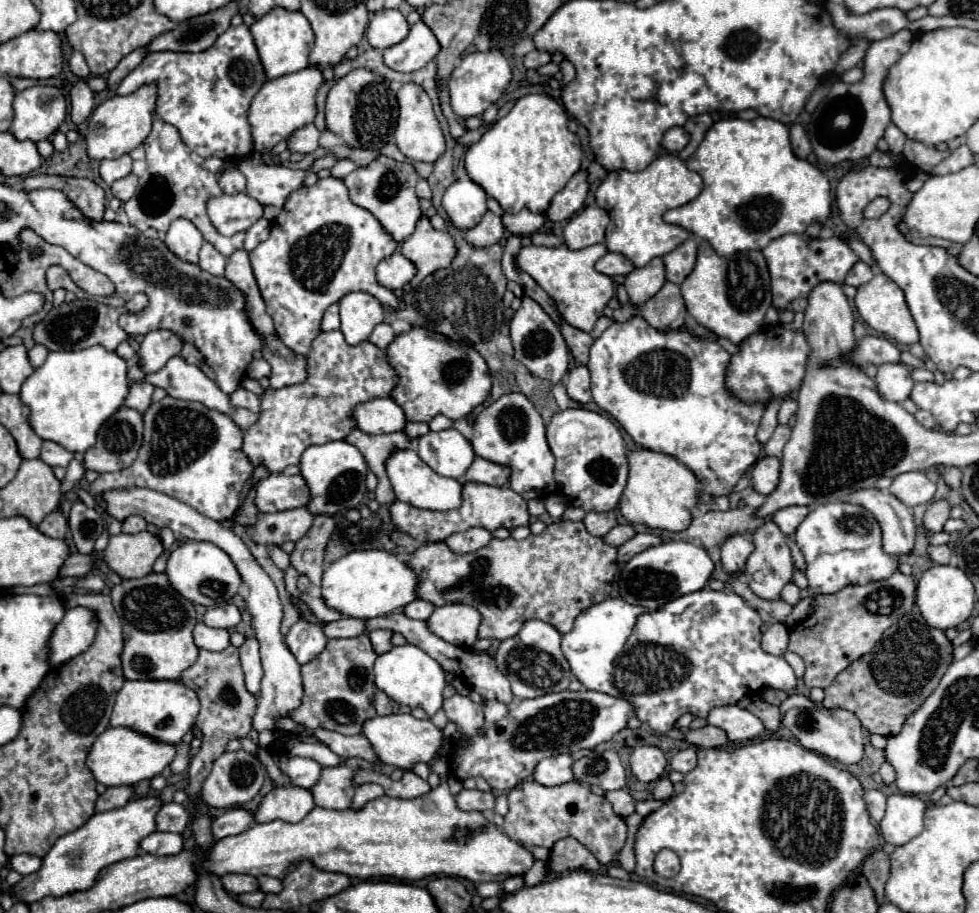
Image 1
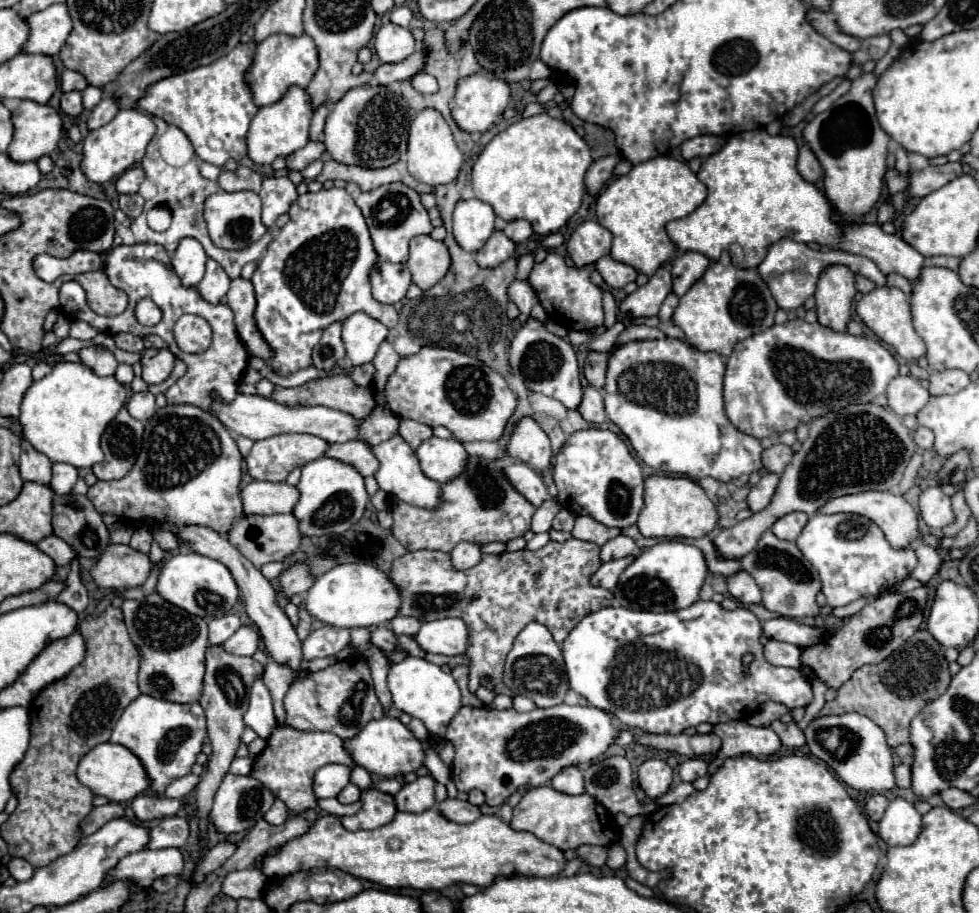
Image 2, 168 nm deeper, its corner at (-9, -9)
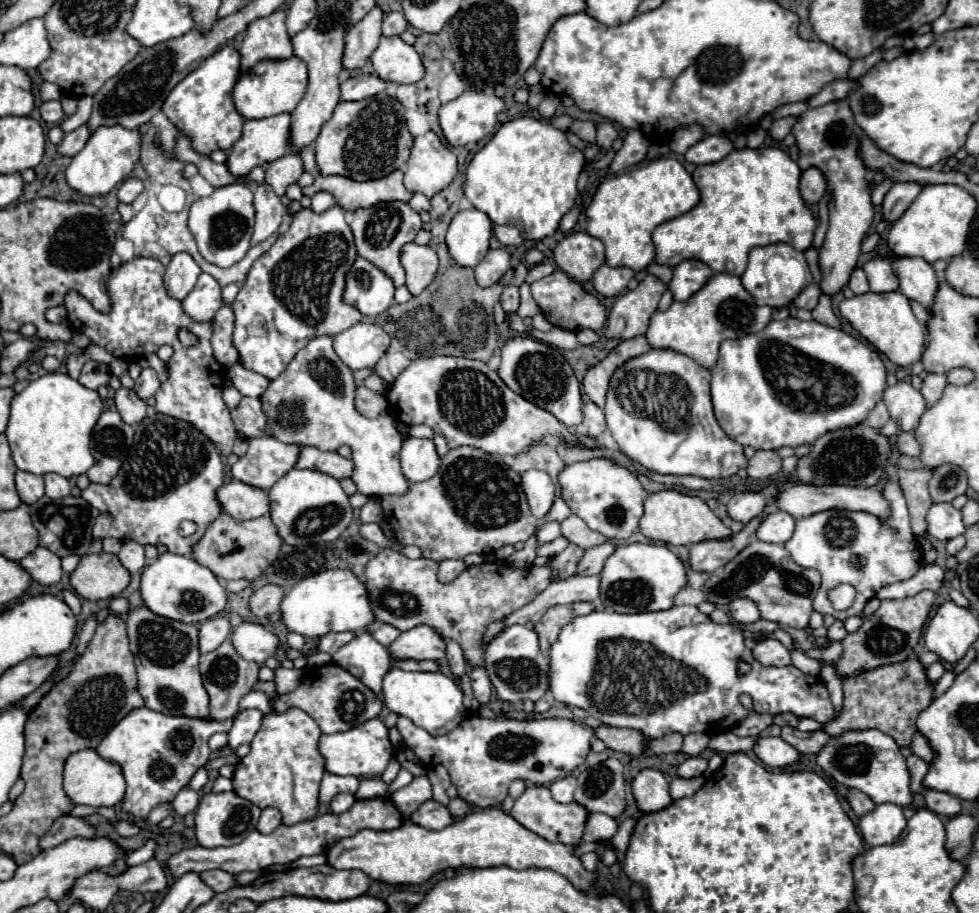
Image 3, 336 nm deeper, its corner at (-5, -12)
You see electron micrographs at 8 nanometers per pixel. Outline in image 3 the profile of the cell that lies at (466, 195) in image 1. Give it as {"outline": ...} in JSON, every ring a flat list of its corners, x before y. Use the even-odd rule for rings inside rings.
{"outline":[[478,209,460,211,454,215,446,245,452,259,462,267,476,267,488,253,488,241,492,235,492,221]]}

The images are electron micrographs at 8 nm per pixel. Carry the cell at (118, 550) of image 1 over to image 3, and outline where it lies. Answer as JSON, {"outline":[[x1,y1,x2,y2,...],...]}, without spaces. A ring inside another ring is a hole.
{"outline":[[90,553,80,559,70,573,70,585,76,593,90,601,112,599,120,595,130,583,130,573,118,563,116,555]]}

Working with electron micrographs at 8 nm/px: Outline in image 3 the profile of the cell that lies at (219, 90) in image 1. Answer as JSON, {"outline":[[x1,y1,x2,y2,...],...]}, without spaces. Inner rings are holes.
{"outline":[[224,45,220,51,208,57,198,69,186,75,166,97,162,111,182,133,190,135,194,149,202,155,210,155,216,149,230,151,230,147,242,135,244,119,232,103,232,89,238,81,238,73,240,73,240,53,234,47]]}

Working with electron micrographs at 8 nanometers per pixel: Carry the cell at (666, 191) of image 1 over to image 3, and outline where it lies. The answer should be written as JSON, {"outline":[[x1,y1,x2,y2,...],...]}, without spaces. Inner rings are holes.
{"outline":[[660,157,604,179,598,185,590,207,586,209,586,233,604,243,606,265,644,271,654,261,652,231,660,223,690,211,698,201,700,193,682,163,674,157]]}

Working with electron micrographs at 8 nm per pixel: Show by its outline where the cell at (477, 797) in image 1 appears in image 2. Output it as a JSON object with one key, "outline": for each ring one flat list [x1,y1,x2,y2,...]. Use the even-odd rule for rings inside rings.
{"outline":[[446,798,444,802,438,804,438,810,452,822,458,822,458,824,468,824,468,822,474,822,482,816,482,810,480,806,474,806,470,802,462,802,462,800,452,800,452,798]]}

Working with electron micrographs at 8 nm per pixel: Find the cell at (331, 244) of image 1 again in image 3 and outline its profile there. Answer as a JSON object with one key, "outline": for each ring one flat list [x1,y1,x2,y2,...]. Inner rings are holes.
{"outline":[[332,207,320,215,314,213,312,209,300,209,294,215,290,229,278,237,278,241,266,255,262,255,262,259,258,259,252,265,244,287,238,291,232,303,234,311,232,343,240,355,240,363,266,379,276,379,294,359,298,349,302,349,310,339,320,335,334,337,352,327,354,323,362,321,364,317,358,315,354,307,346,307,346,303,342,303,342,283,354,259,356,259,354,237,344,221,344,211,340,207]]}

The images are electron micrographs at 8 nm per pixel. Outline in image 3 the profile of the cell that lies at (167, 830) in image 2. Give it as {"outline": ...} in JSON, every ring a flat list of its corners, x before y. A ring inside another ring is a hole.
{"outline":[[148,841,144,847,136,849,134,853,130,853,130,855,126,857,126,865,128,865,128,867,134,867,134,865,140,865,140,863,150,861,152,855,154,855,154,847,156,847,156,843,154,843,154,841]]}

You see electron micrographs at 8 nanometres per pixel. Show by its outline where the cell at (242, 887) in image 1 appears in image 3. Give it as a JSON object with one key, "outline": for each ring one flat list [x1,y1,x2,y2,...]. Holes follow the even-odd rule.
{"outline":[[212,869,212,871,204,871,204,873,200,873,200,879,202,879,208,887,212,887,216,893,228,891,232,885,236,885,234,875,226,873,226,871,218,871,218,869]]}

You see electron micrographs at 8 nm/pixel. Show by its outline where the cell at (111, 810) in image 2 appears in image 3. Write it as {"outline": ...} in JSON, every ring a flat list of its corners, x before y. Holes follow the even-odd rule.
{"outline":[[62,815,52,823,50,831,40,839,40,849,56,847,56,845,60,845,72,837,90,839,92,835,94,835,94,827,88,825,84,819,78,819,72,815]]}

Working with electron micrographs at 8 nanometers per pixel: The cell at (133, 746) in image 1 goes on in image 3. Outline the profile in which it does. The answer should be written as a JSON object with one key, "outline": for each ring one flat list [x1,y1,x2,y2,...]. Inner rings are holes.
{"outline":[[84,749,72,753,64,765,64,791,76,805,92,805,92,807,114,807,122,801,126,791,126,781,122,779,122,771,116,763,106,763,94,749]]}

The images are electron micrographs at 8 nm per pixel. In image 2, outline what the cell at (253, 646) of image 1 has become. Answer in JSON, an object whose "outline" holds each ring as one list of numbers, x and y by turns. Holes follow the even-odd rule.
{"outline":[[260,674,252,686,250,694,250,708,244,716,244,722,262,738,268,740,276,728,274,712,272,712,272,696,264,684,264,676]]}

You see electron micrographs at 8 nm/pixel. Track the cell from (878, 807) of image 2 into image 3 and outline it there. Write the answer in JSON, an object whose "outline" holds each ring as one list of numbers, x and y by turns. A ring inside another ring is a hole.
{"outline":[[850,789,848,795,846,795,846,799,848,799,852,811,854,811,858,817,860,817,860,815,866,815,866,813,870,813,870,811,874,809,874,803,870,801,870,797,864,795,864,793,858,791,858,789]]}

